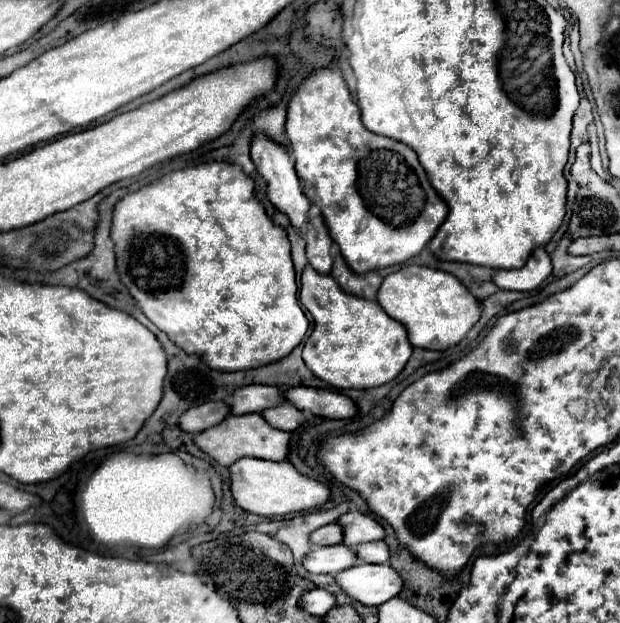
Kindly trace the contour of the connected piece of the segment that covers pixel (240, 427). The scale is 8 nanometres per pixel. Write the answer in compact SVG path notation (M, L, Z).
M258 413L240 415L240 417L230 415L218 427L210 427L210 429L198 433L194 437L194 443L224 467L230 467L232 463L236 463L236 459L242 459L242 457L256 457L256 459L280 463L280 461L286 461L290 455L290 433L274 429Z

